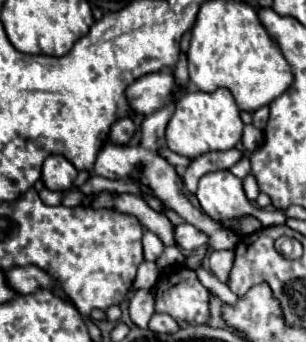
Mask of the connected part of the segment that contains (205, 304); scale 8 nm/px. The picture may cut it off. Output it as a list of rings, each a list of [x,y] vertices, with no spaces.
[[[188,269],[188,277],[184,271],[162,275],[154,287],[154,299],[156,311],[172,315],[178,325],[208,323],[210,291],[202,287],[192,269]]]

